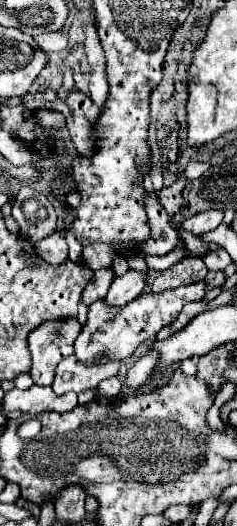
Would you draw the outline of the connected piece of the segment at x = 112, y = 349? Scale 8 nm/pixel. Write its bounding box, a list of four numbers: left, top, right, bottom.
[75,282,205,364]

